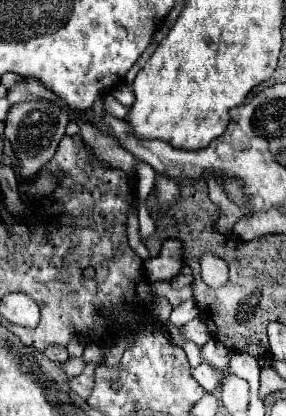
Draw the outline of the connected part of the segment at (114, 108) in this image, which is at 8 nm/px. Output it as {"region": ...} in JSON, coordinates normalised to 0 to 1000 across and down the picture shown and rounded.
{"region":[[[371,231],[364,236],[364,264],[378,269],[378,274],[406,274],[406,279],[420,279],[420,284],[441,284],[441,274],[448,274],[448,255],[427,255],[399,231]]]}

